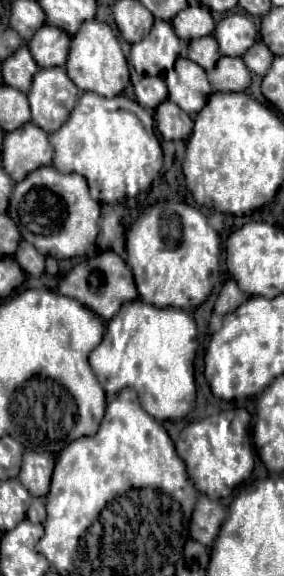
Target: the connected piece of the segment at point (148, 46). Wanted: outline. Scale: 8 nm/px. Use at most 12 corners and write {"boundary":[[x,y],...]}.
{"boundary":[[156,20],[132,44],[128,63],[137,74],[158,76],[174,68],[180,38],[170,22]]}

